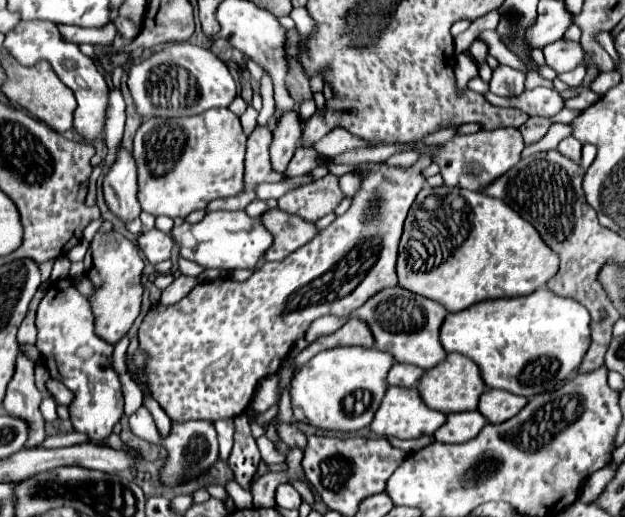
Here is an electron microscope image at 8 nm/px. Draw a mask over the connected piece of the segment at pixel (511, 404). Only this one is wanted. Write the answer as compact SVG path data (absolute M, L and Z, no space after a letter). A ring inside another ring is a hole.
M489 389L479 397L477 411L489 421L489 423L503 423L517 415L521 407L525 407L525 397L513 395L509 391L499 391L499 389Z

